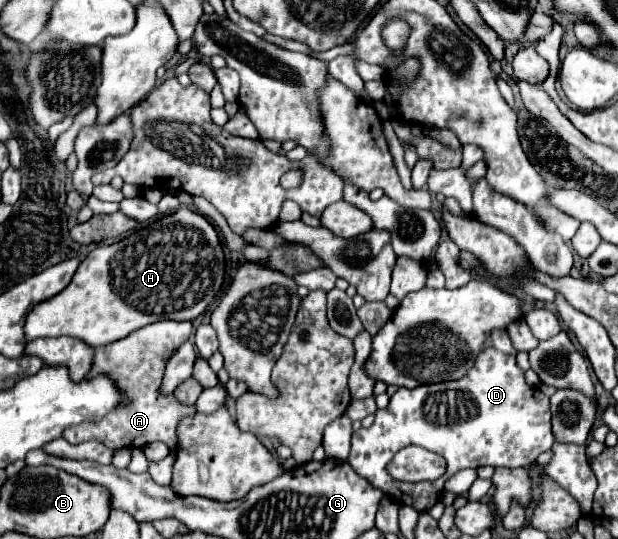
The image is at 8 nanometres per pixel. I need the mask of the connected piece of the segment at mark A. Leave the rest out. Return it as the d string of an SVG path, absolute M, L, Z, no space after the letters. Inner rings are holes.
M155 322L151 326L145 326L141 330L135 330L133 334L125 336L123 340L117 340L113 344L95 348L93 356L93 370L85 376L95 378L95 376L111 376L129 402L121 402L117 410L111 410L103 422L83 422L77 426L69 426L65 430L65 440L69 444L81 444L87 440L97 440L103 442L107 448L145 448L149 442L161 440L165 442L171 450L177 446L177 424L183 416L195 414L195 406L185 406L179 404L175 396L161 396L157 390L161 388L161 378L165 374L165 362L173 356L173 352L191 336L193 324L191 322Z

